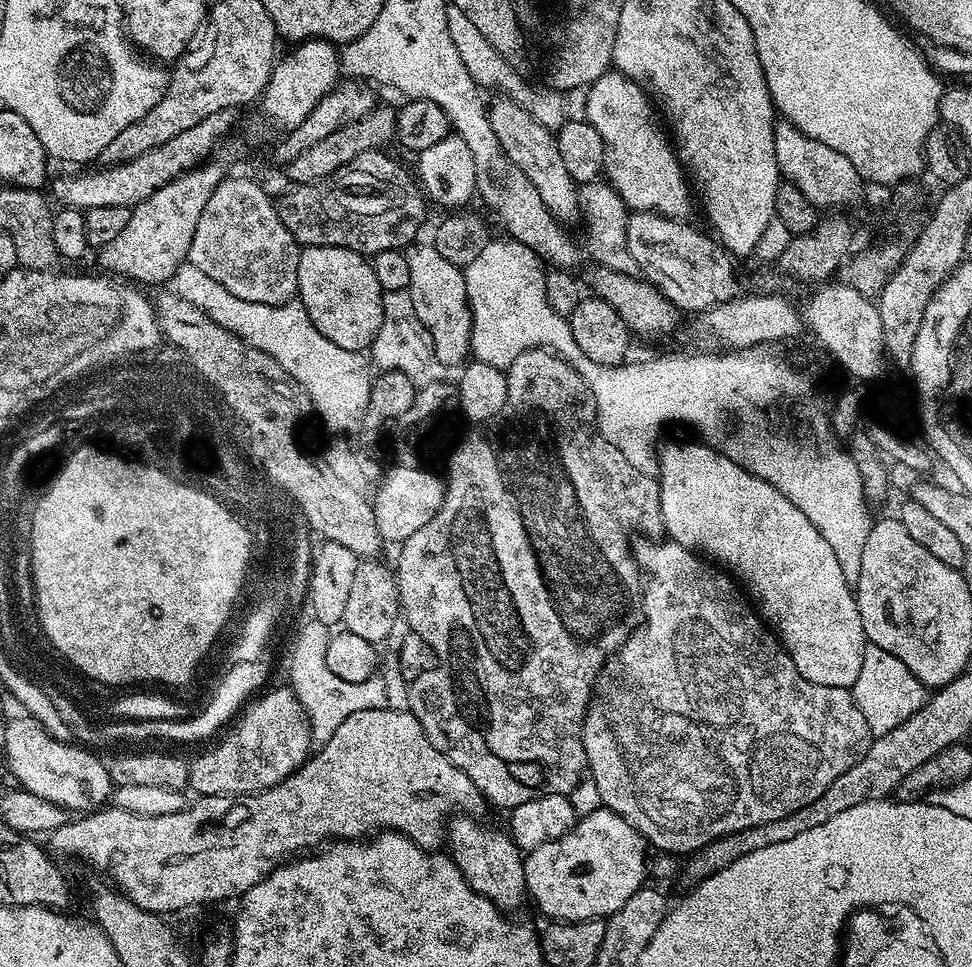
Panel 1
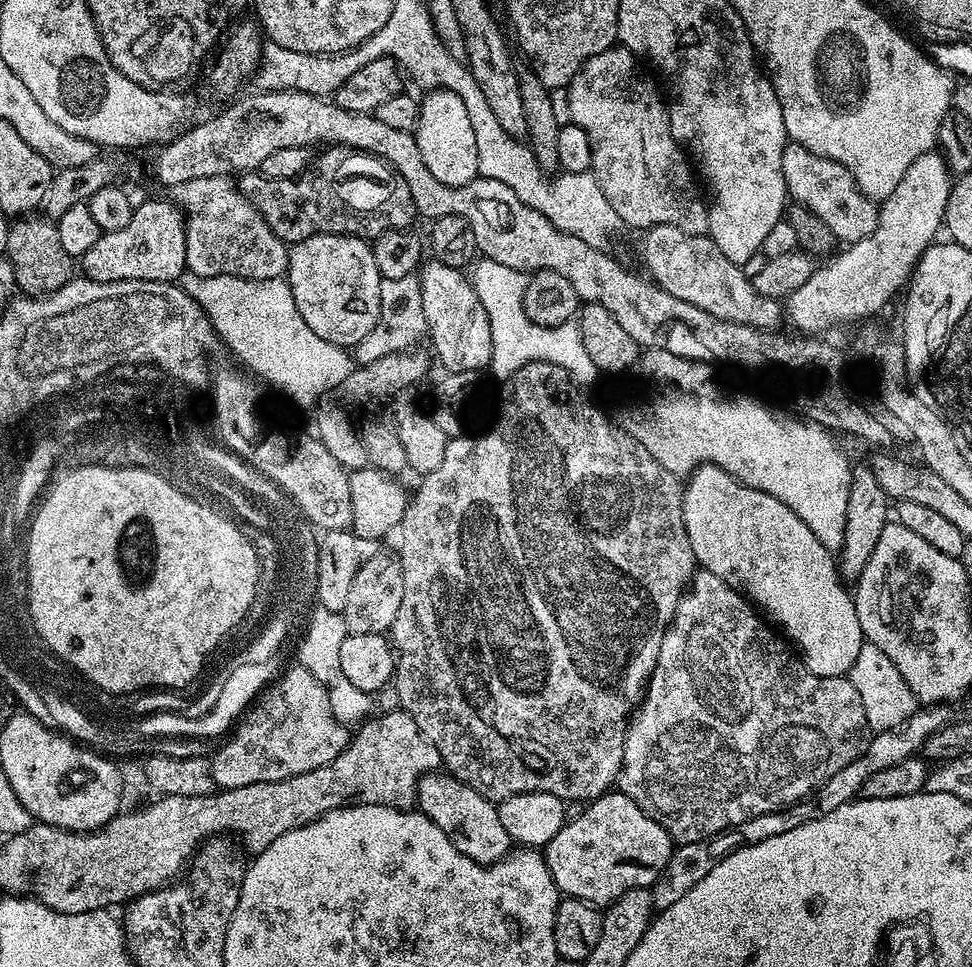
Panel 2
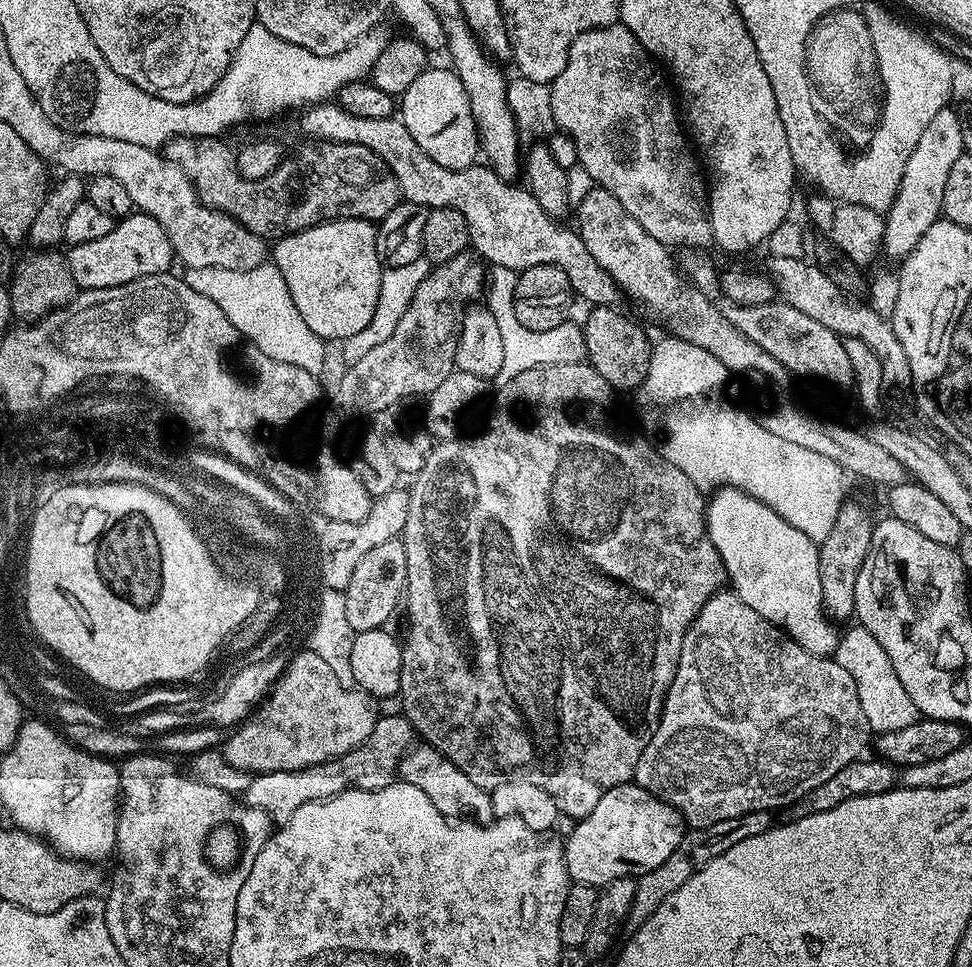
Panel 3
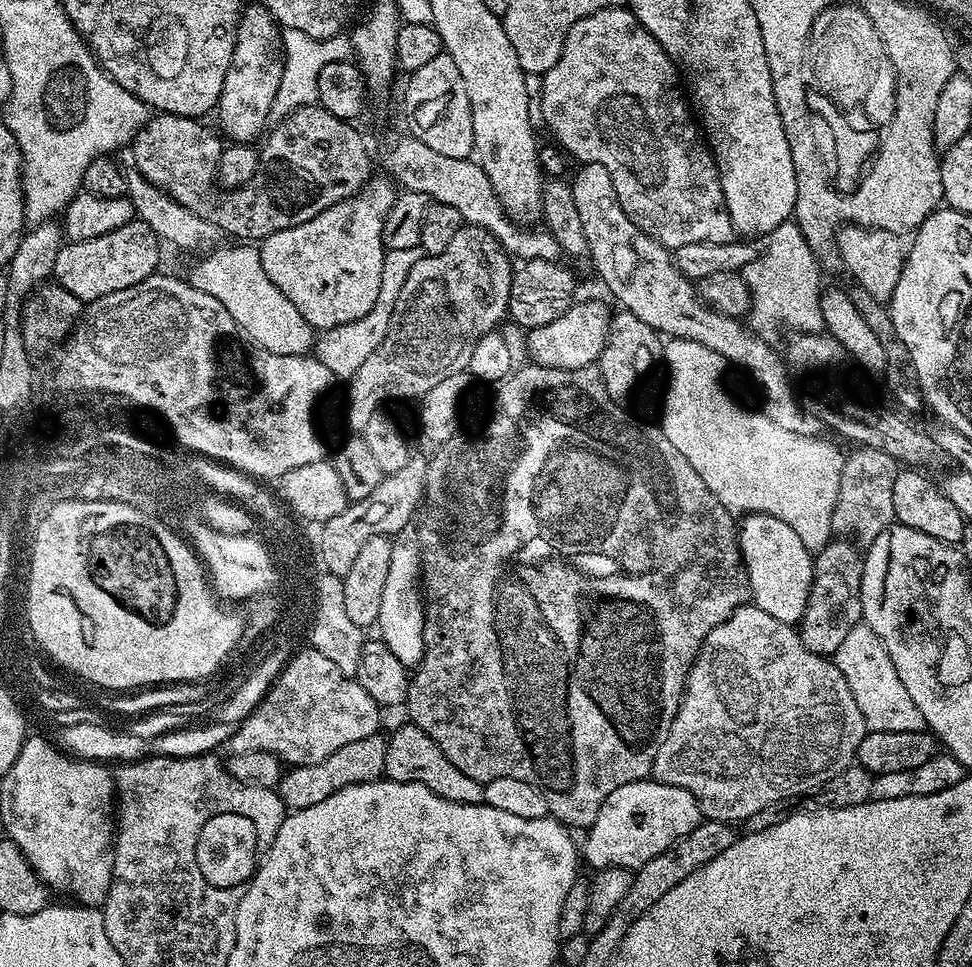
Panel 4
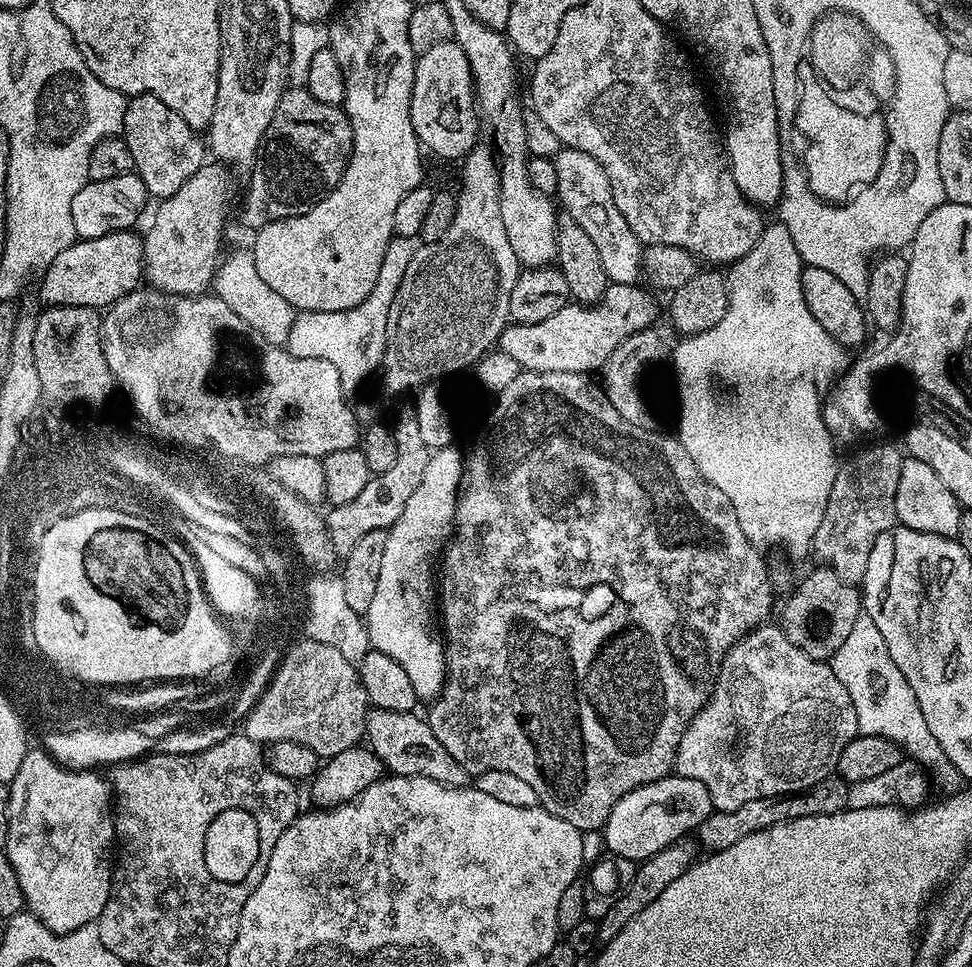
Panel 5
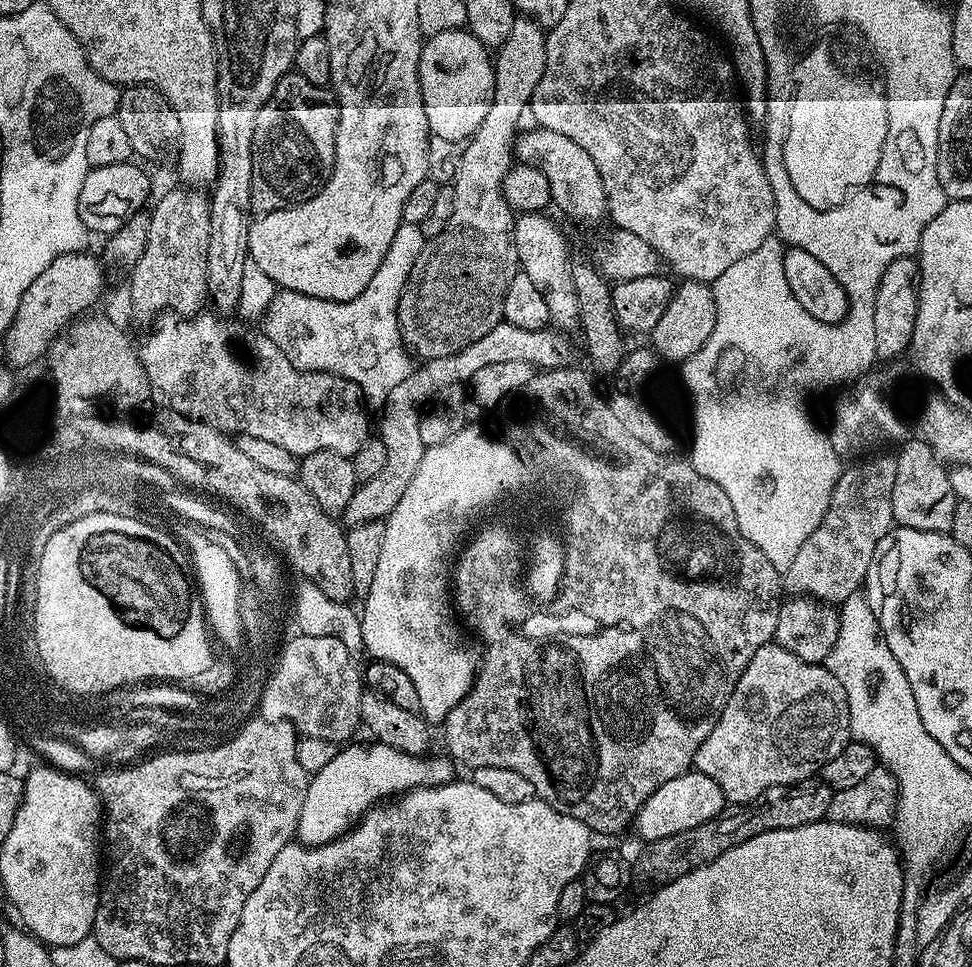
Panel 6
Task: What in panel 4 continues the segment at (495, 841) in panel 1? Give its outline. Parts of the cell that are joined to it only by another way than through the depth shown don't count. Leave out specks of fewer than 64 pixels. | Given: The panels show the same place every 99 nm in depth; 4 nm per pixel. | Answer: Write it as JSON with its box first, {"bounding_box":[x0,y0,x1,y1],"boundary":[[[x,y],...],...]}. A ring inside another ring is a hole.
{"bounding_box":[384,722,484,804],"boundary":[[[404,722],[404,725],[397,730],[393,736],[387,737],[386,762],[384,763],[384,776],[398,782],[418,782],[434,794],[446,798],[450,802],[459,804],[479,804],[484,798],[484,785],[479,784],[474,778],[466,778],[446,754],[428,737],[421,728],[411,722]]]}

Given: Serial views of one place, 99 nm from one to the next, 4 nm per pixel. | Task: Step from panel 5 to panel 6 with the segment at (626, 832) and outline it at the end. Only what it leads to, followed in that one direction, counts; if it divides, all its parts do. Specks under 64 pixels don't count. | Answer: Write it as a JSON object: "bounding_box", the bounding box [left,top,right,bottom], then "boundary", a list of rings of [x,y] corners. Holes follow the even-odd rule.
{"bounding_box":[634,770,725,842],"boundary":[[[689,770],[678,778],[670,778],[670,782],[662,782],[662,786],[650,794],[648,801],[638,810],[634,829],[644,842],[670,838],[670,834],[682,834],[682,830],[691,830],[694,826],[702,826],[702,822],[710,822],[725,807],[722,786],[718,786],[714,778],[706,778],[706,774]]]}

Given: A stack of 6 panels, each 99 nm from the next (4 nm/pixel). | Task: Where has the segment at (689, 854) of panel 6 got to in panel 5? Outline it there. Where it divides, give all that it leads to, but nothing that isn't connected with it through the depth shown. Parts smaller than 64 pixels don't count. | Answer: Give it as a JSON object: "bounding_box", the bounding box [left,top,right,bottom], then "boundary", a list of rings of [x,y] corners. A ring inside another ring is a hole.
{"bounding_box":[694,774,848,853],"boundary":[[[839,774],[826,777],[812,788],[803,792],[789,792],[787,796],[771,796],[770,798],[754,798],[754,802],[745,802],[738,810],[713,812],[706,817],[696,829],[694,836],[701,849],[709,853],[726,850],[726,846],[734,846],[734,842],[742,842],[750,834],[758,834],[758,830],[766,830],[770,826],[778,826],[794,818],[810,818],[811,816],[832,816],[848,808],[848,783]]]}

